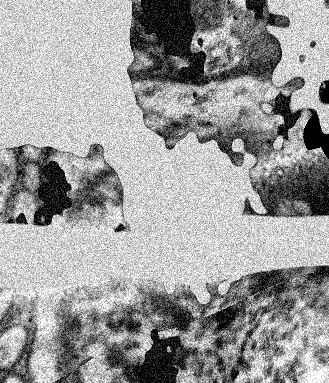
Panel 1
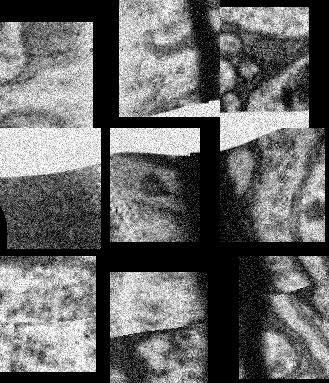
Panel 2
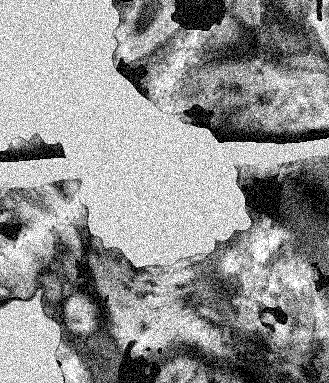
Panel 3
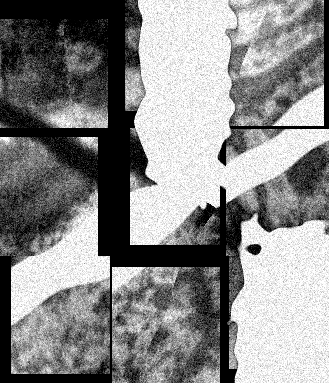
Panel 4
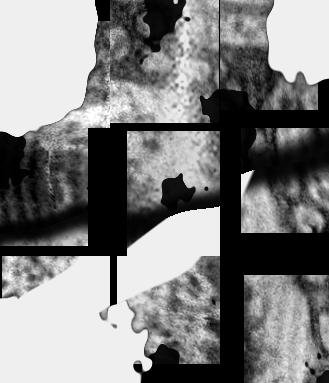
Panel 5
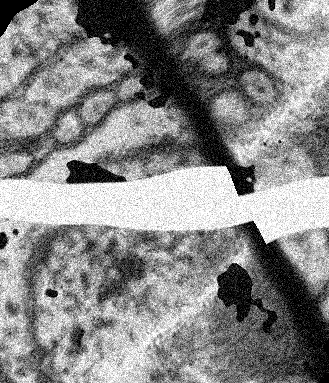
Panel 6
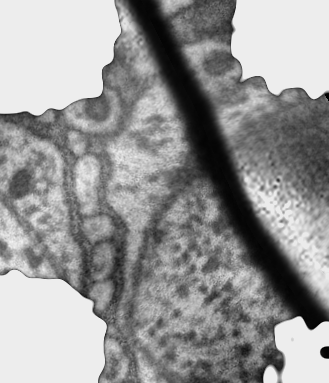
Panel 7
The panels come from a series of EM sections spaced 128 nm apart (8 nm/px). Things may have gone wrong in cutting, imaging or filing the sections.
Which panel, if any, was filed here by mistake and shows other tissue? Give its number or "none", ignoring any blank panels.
none

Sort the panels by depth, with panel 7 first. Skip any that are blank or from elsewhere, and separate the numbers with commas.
7, 2, 1, 6, 5, 4, 3

